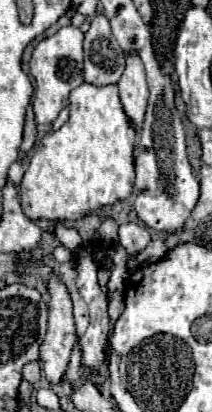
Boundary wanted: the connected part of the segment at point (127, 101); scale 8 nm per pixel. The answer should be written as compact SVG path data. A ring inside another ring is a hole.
M126 54L126 70L118 82L118 88L120 88L120 102L124 106L126 116L130 118L130 124L134 126L136 132L140 132L148 102L148 84L144 66L138 56Z

